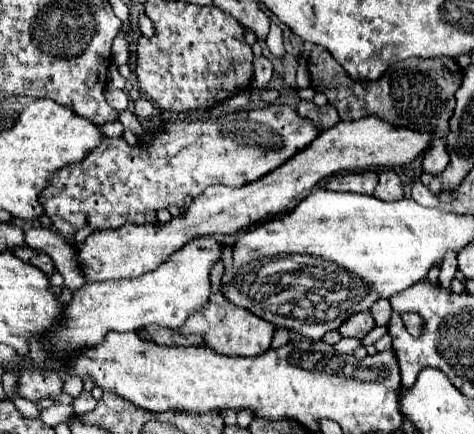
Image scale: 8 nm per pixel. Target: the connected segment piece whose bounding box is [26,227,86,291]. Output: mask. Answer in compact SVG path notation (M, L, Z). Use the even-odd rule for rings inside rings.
M28 227L26 245L32 249L38 249L38 251L44 251L46 255L52 257L56 271L64 277L66 289L74 291L86 283L86 279L80 271L74 247L68 241L64 241L56 231L44 229L44 227Z

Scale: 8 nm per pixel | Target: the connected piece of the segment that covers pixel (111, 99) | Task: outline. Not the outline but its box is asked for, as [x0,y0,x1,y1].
[106,89,128,111]

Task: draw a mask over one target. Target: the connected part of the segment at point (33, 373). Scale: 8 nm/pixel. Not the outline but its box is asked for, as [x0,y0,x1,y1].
[16,369,62,403]

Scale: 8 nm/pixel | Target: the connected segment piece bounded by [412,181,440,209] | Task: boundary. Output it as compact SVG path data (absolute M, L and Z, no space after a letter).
M420 181L416 185L412 185L412 199L424 207L434 207L440 209L440 201L436 195L432 195Z

